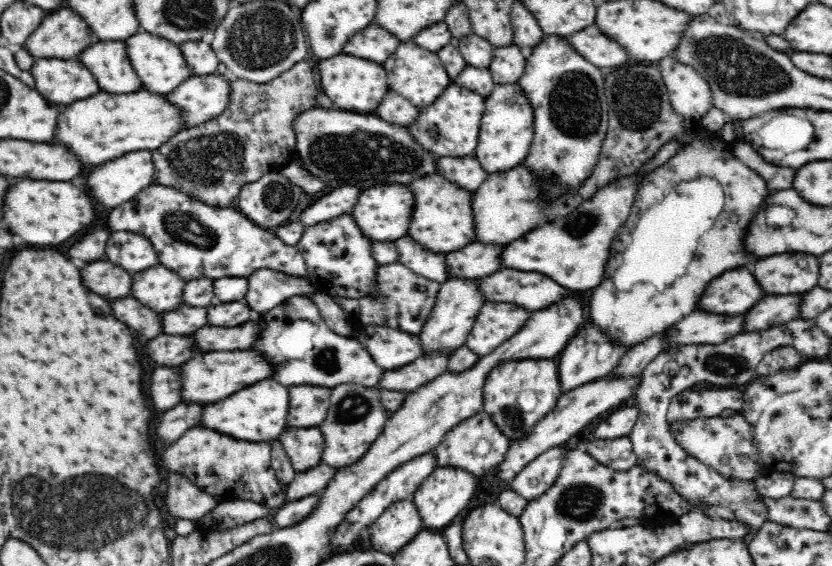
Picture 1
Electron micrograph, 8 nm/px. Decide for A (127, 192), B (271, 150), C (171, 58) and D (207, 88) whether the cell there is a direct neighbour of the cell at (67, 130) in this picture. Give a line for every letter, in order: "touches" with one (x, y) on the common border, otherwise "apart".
A: touches (120, 157)
B: touches (166, 141)
C: touches (154, 93)
D: touches (181, 113)

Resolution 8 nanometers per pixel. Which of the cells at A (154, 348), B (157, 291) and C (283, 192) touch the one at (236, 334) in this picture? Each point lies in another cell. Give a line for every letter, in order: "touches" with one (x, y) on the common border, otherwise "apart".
A: touches (193, 342)
B: apart
C: apart

